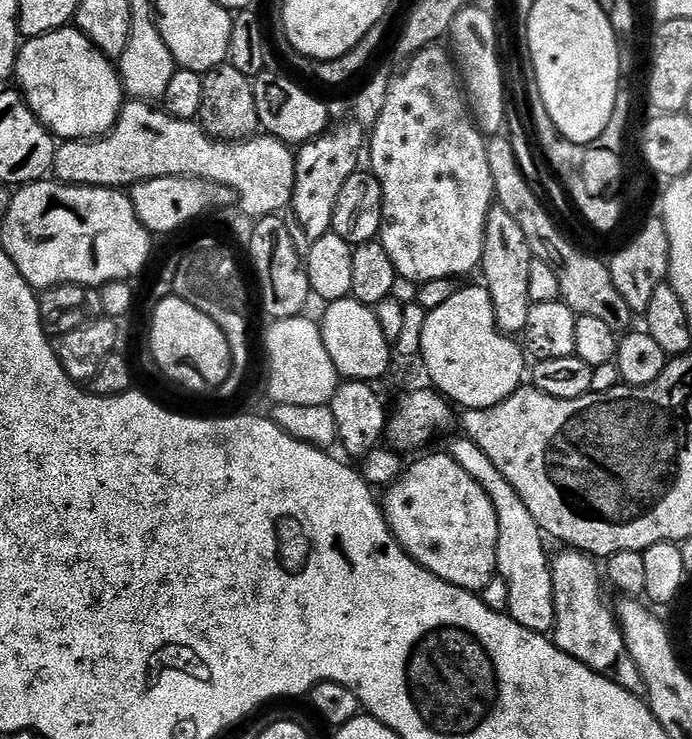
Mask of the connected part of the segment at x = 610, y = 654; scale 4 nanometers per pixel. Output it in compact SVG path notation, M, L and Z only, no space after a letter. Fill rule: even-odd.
M560 550L564 552L560 552L551 557L550 560L550 569L552 571L552 598L554 600L554 618L552 622L552 630L550 633L550 639L553 644L556 645L557 648L560 648L566 654L570 654L570 658L574 658L578 662L582 662L586 665L590 670L594 670L598 674L602 674L603 676L608 677L608 679L613 680L615 684L618 686L622 686L628 692L639 693L641 689L643 689L644 683L642 682L642 674L638 674L638 666L634 662L634 658L630 658L630 650L626 646L624 642L624 635L620 630L620 626L617 620L617 617L613 615L611 611L609 611L608 604L604 601L604 596L600 593L600 582L602 583L601 573L598 571L596 573L596 568L594 565L593 557L579 551L579 550Z

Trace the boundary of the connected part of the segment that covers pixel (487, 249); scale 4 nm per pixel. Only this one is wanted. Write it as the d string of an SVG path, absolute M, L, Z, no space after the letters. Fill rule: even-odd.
M492 206L488 209L488 217L484 219L484 253L480 259L480 268L484 272L482 284L488 290L488 296L492 300L492 310L496 315L496 326L505 334L520 334L524 331L526 314L530 303L527 296L527 276L525 269L528 266L530 253L528 243L518 227L518 222L506 214L506 210L499 206Z

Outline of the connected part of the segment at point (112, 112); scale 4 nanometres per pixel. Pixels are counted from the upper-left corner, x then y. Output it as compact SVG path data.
M61 26L25 40L28 41L21 48L19 45L14 56L14 77L20 83L18 88L29 110L56 138L96 138L107 133L115 125L126 100L126 93L113 61L95 44L91 44L75 26Z

